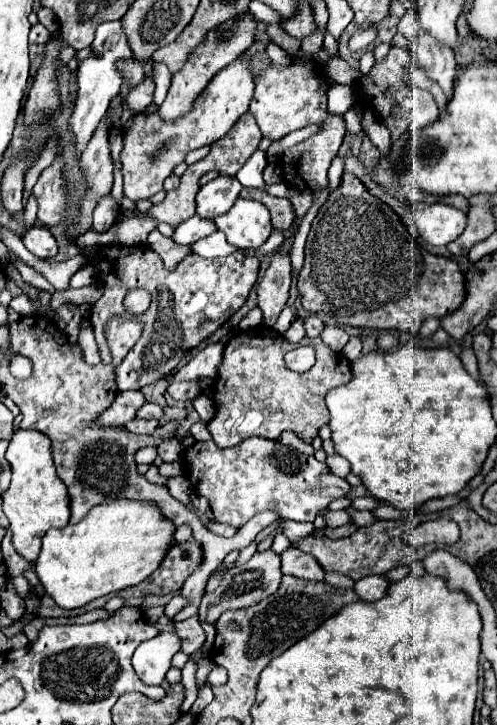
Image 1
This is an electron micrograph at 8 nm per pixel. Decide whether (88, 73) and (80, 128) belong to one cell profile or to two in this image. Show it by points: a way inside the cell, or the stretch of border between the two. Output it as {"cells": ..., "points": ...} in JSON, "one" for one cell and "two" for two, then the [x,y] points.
{"cells":"one","points":[[78,127]]}

